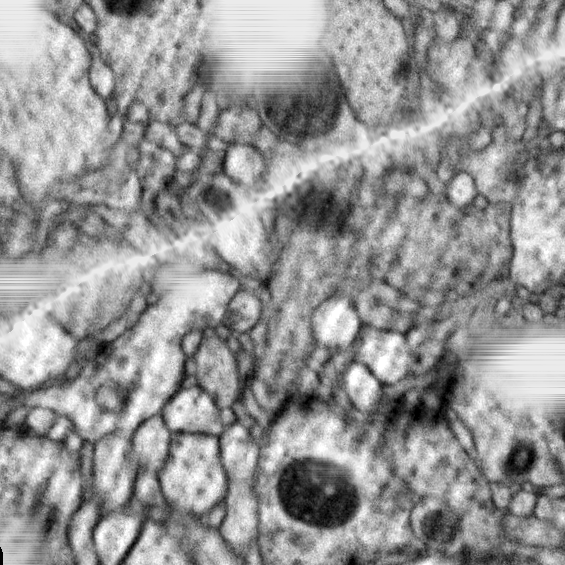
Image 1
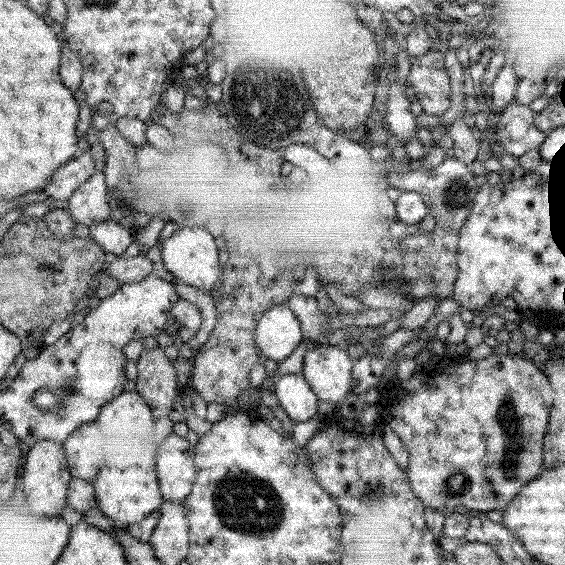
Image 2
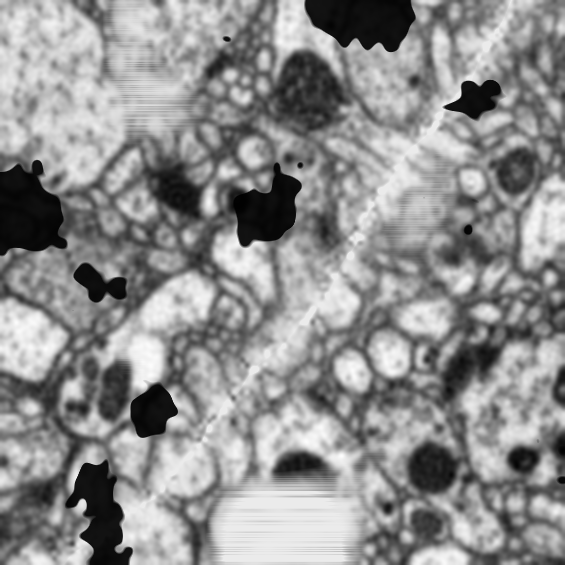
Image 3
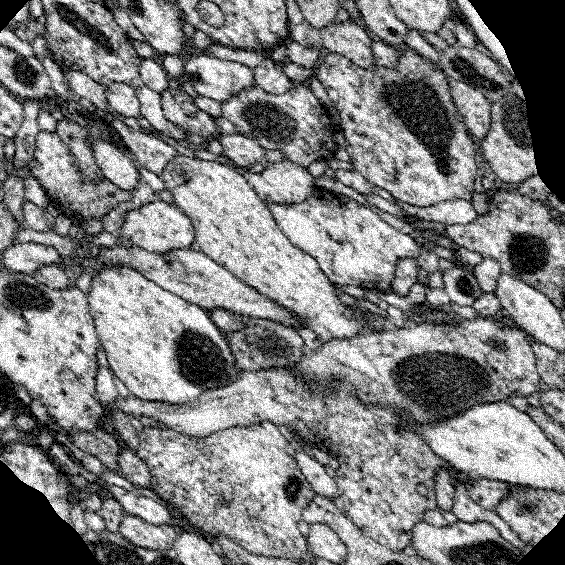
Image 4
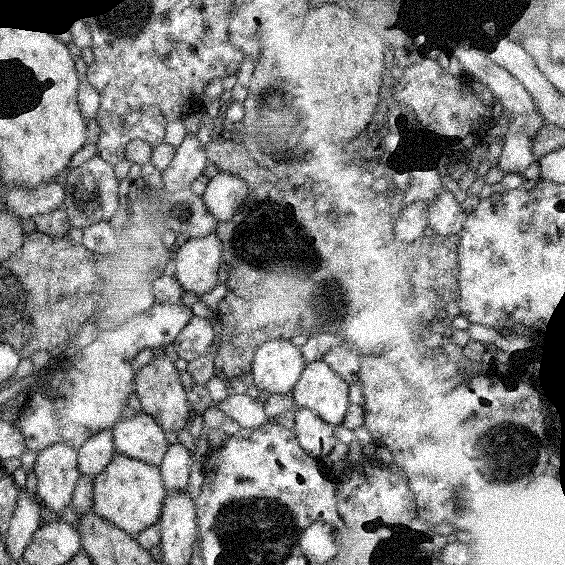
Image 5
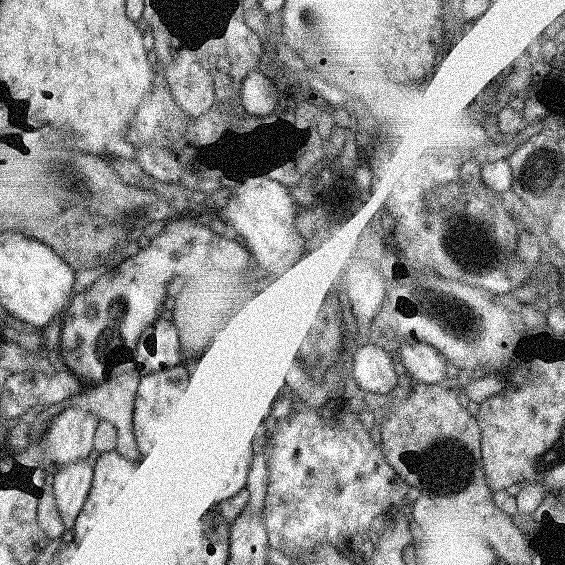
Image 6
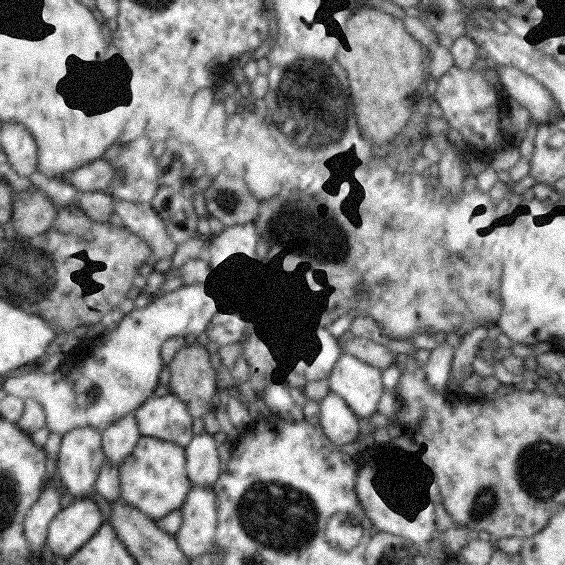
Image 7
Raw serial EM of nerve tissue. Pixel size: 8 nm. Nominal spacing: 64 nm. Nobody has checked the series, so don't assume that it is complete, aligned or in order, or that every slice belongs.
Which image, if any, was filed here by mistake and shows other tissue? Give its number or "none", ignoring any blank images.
4

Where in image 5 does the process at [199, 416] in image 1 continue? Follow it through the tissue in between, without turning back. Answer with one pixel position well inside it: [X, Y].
[140, 437]

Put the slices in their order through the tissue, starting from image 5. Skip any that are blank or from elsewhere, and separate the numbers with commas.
5, 7, 1, 2, 3, 6

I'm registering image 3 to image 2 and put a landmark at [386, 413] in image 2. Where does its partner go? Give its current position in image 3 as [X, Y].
[446, 391]

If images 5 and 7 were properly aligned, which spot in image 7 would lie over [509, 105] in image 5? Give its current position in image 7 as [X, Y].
[542, 115]

